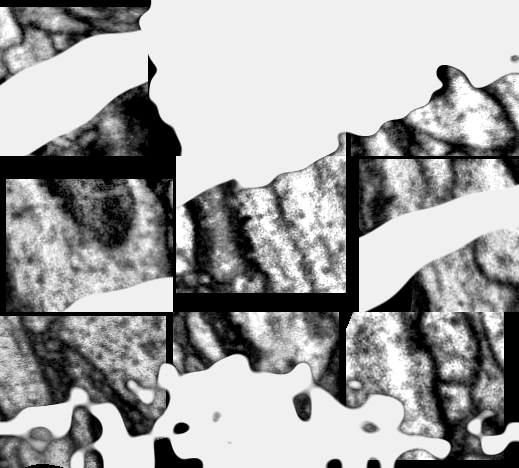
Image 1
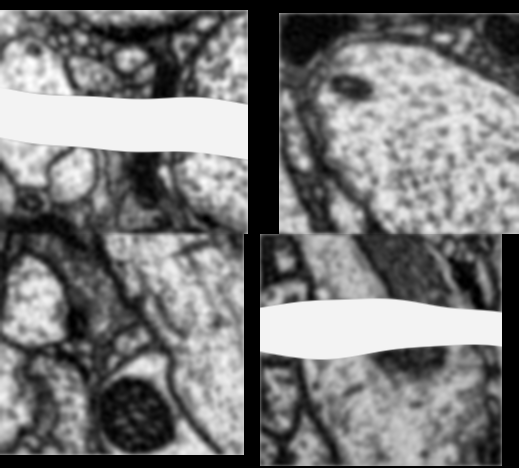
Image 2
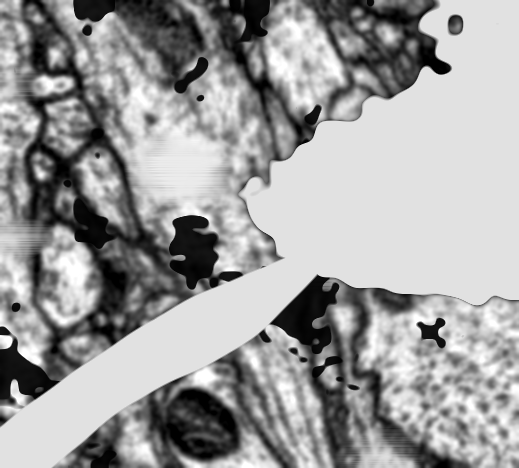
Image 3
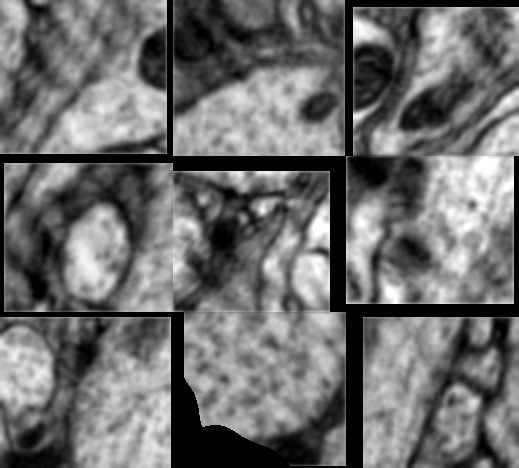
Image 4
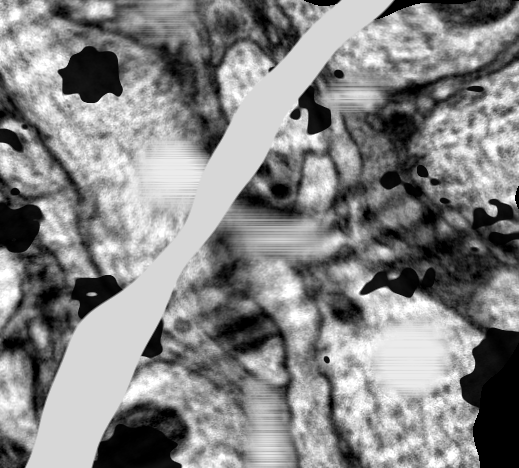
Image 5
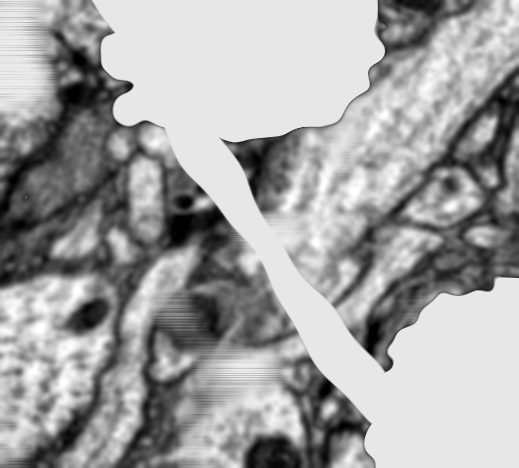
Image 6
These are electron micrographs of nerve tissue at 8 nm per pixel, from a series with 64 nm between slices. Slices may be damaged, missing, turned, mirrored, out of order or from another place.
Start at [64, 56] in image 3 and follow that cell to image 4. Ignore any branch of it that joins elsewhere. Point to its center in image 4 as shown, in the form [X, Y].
[478, 330]

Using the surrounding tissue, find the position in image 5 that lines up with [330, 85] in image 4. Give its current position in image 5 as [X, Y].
[330, 281]

